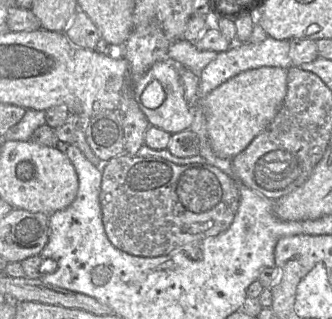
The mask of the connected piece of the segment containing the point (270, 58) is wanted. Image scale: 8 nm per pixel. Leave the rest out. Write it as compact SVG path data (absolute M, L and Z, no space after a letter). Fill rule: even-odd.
M268 36L261 43L234 43L227 51L219 52L216 59L211 61L201 72L198 99L203 99L221 84L244 71L265 66L287 70L292 67L290 40L277 40Z

